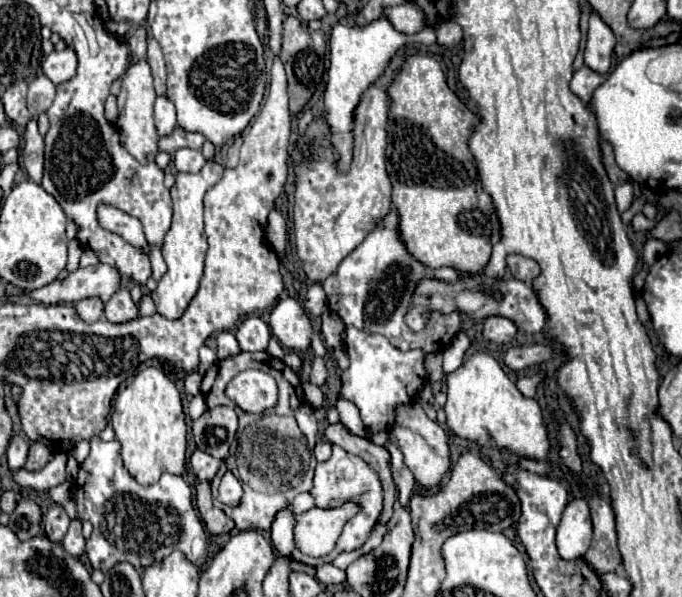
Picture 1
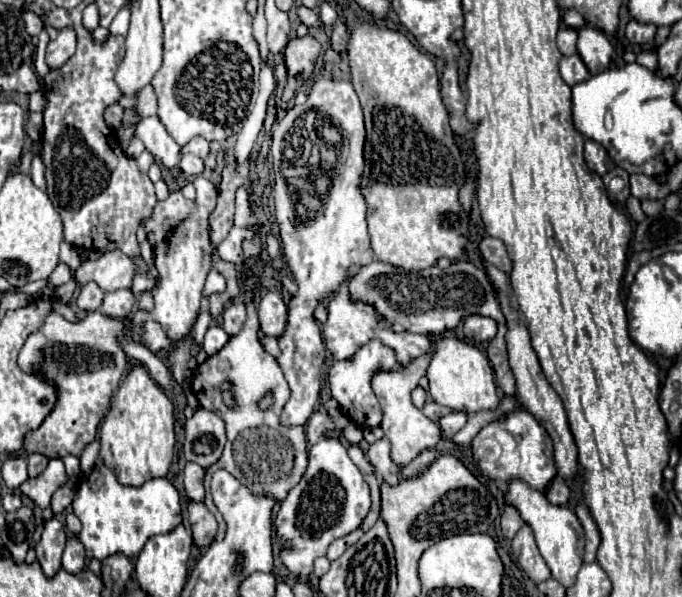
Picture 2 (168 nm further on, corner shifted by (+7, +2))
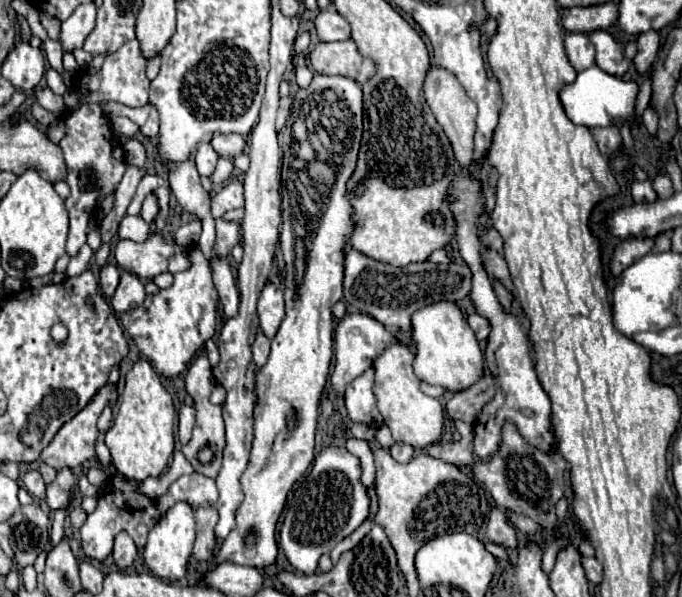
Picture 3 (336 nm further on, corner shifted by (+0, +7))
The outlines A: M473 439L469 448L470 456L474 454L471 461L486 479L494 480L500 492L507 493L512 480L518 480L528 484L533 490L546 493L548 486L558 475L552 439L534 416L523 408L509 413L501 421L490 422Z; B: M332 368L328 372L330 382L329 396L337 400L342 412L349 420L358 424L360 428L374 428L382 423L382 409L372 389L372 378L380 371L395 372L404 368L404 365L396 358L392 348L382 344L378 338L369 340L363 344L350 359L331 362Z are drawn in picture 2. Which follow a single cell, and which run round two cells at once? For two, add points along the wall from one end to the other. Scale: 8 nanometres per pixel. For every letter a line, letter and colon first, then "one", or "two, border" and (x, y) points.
A: one
B: one

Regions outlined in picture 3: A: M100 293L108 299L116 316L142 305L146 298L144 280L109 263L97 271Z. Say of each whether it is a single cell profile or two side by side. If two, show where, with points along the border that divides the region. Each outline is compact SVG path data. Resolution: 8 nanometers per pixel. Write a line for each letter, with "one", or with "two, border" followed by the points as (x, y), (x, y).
A: two, border (120, 270), (118, 284), (109, 300)

